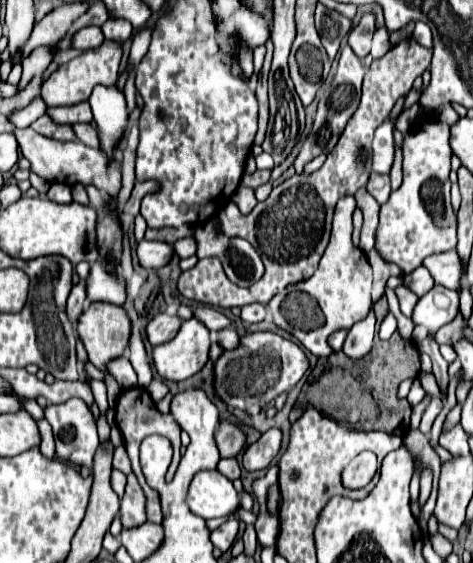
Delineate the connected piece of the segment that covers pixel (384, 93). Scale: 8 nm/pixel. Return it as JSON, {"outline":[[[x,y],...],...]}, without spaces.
{"outline":[[[404,40],[394,46],[382,58],[372,60],[362,86],[362,100],[354,116],[350,118],[346,130],[342,132],[338,144],[328,154],[324,166],[314,174],[294,174],[292,178],[278,184],[266,202],[258,202],[250,214],[242,214],[234,202],[228,202],[220,212],[222,230],[226,234],[240,236],[248,240],[264,262],[264,276],[254,282],[250,288],[234,288],[234,284],[226,278],[222,264],[214,258],[198,260],[198,264],[186,272],[182,272],[178,280],[178,290],[182,296],[190,300],[198,300],[210,306],[246,306],[252,302],[270,302],[270,298],[292,282],[300,282],[310,278],[318,268],[318,262],[328,246],[332,214],[338,198],[356,194],[360,188],[368,184],[372,164],[372,138],[374,130],[390,116],[396,100],[410,92],[412,82],[424,74],[430,66],[433,49],[422,48],[414,40]]]}

